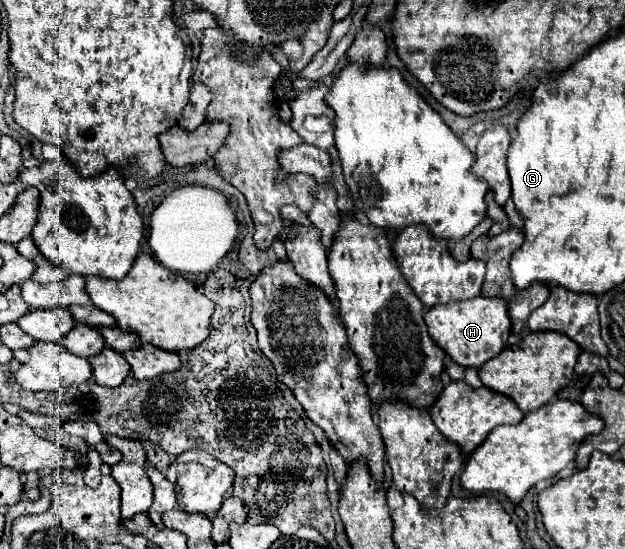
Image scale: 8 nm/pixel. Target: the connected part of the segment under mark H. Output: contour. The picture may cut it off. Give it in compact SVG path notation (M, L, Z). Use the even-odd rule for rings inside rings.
M478 296L462 302L448 302L448 304L438 304L432 306L424 320L428 324L428 332L432 340L442 346L456 364L460 366L474 366L480 368L486 360L498 356L512 332L510 316L508 316L508 306L506 298L488 298L488 296Z

